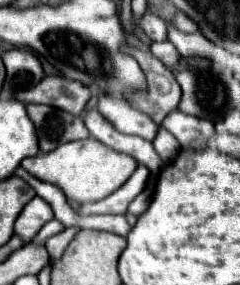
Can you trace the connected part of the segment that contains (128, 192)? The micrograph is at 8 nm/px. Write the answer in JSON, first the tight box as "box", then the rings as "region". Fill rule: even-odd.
{"box":[76,163,148,215],"region":[[[138,163],[136,171],[132,173],[132,177],[112,195],[108,195],[102,201],[96,203],[84,203],[80,205],[80,209],[76,211],[78,215],[96,215],[96,213],[126,213],[128,203],[144,189],[146,181],[148,181],[148,167],[144,167],[142,163]]]}

